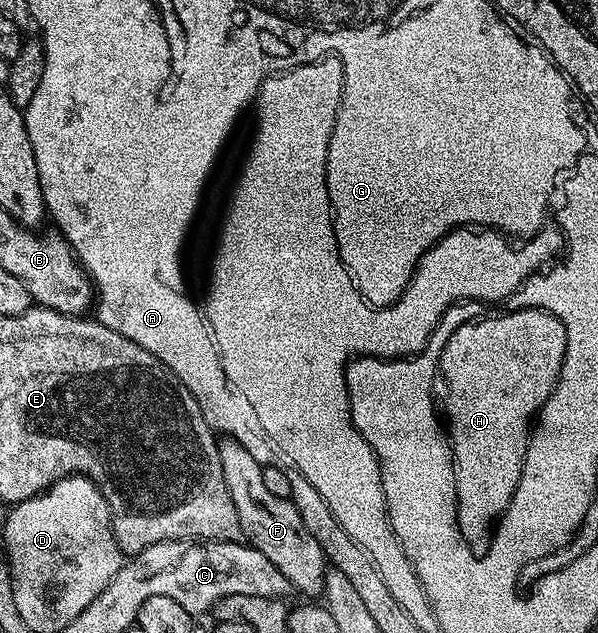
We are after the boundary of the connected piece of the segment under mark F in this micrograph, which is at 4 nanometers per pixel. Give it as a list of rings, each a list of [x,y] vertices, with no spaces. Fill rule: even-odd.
[[[223,437],[218,443],[218,455],[228,496],[232,496],[232,504],[236,504],[236,516],[240,516],[243,539],[264,552],[264,556],[268,556],[268,560],[272,560],[272,564],[276,564],[276,568],[288,576],[295,591],[321,595],[326,588],[328,559],[316,536],[304,528],[302,513],[297,506],[289,498],[272,496],[272,492],[268,492],[264,484],[262,463],[235,438]]]

